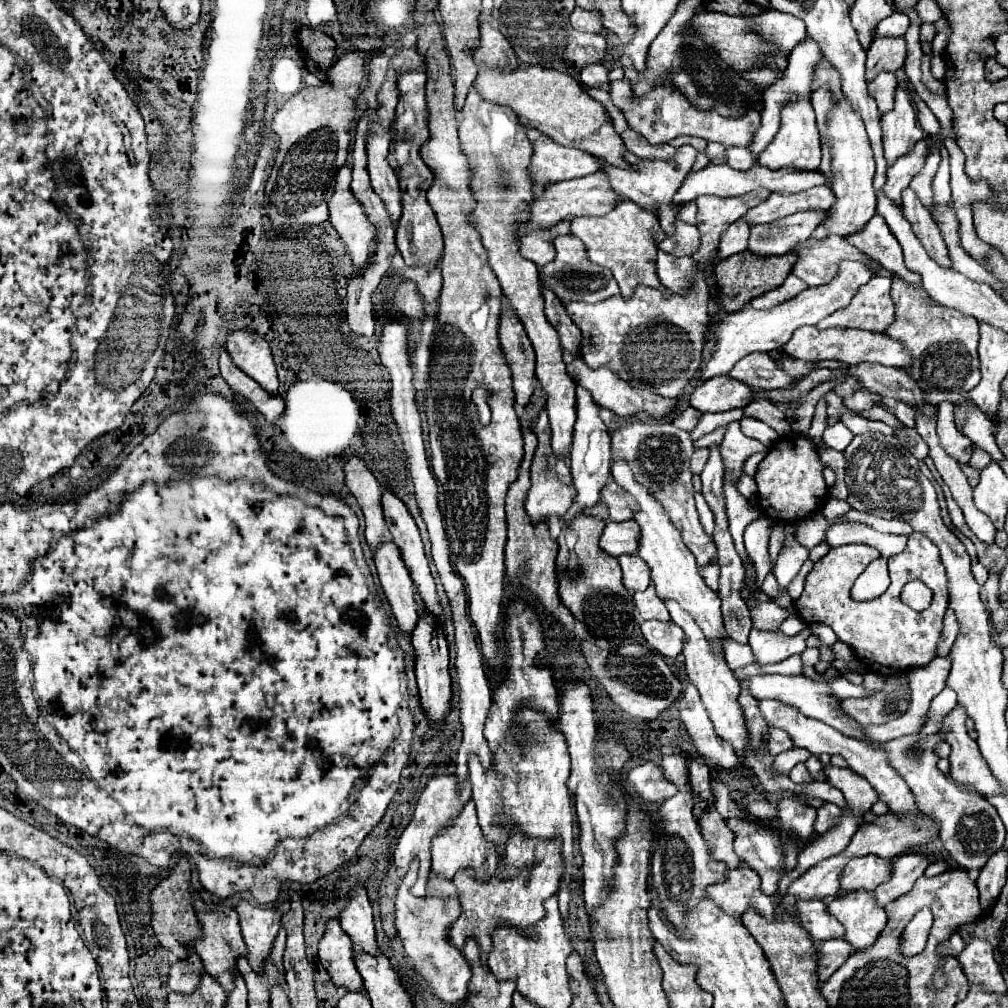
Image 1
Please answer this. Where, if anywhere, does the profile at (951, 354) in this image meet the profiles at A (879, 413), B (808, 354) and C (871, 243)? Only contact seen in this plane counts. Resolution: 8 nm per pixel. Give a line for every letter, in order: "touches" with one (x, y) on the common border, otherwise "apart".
A: apart
B: touches (903, 343)
C: touches (906, 280)

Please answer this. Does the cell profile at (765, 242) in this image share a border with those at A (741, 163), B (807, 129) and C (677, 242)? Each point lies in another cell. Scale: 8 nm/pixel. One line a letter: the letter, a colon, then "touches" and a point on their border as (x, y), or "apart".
A: apart
B: apart
C: apart

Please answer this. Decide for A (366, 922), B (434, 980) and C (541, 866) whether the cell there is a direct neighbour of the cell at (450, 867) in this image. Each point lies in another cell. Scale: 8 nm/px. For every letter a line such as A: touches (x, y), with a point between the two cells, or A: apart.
A: apart
B: touches (440, 877)
C: touches (473, 876)

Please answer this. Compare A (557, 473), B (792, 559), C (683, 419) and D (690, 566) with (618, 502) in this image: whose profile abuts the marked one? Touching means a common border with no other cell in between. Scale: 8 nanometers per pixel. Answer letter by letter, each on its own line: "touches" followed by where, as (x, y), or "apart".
A: apart
B: apart
C: apart
D: touches (621, 488)

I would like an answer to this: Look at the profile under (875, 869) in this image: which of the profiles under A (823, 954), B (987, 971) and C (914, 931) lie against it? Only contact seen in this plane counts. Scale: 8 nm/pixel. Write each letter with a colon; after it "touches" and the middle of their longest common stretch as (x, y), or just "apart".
A: apart
B: apart
C: apart

